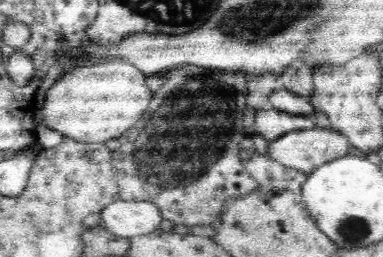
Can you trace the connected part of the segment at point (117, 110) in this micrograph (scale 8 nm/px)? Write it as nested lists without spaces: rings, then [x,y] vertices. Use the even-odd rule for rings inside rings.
[[[119,58],[107,61],[105,64],[91,65],[90,68],[72,67],[66,69],[65,72],[70,72],[70,74],[63,72],[60,80],[50,87],[42,108],[33,111],[34,119],[36,119],[36,124],[54,128],[62,132],[64,136],[70,136],[80,142],[104,143],[108,138],[118,138],[120,134],[124,134],[128,128],[132,128],[140,120],[142,114],[150,106],[150,100],[154,94],[146,84],[148,76],[142,74],[135,65]]]

